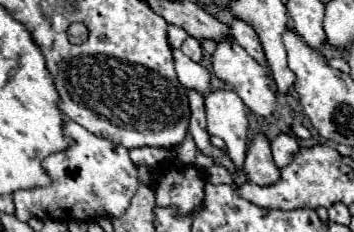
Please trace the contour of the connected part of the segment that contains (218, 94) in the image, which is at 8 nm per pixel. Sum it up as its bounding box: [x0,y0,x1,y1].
[205,90,247,170]

